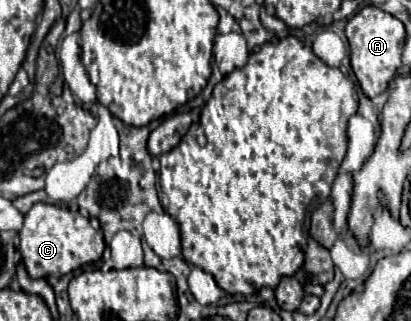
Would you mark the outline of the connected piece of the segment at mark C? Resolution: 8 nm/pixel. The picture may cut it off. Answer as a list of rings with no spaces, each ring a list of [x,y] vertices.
[[[43,202],[35,204],[25,214],[25,224],[19,232],[19,238],[21,238],[19,252],[31,278],[49,278],[49,276],[61,278],[89,262],[97,262],[105,250],[103,232],[95,230],[89,224],[89,218],[73,214],[55,204]]]

